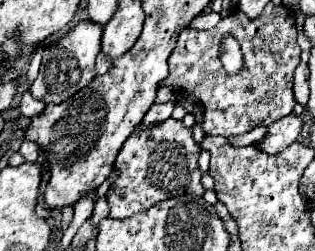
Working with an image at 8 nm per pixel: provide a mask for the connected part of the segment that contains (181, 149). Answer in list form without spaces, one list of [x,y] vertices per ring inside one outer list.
[[[169,118],[167,122],[155,128],[137,126],[135,132],[123,144],[115,168],[121,170],[121,176],[109,188],[109,218],[129,218],[141,210],[155,206],[161,200],[175,198],[181,194],[205,194],[201,184],[201,170],[197,164],[199,146],[193,140],[193,130],[185,128],[181,120]]]

